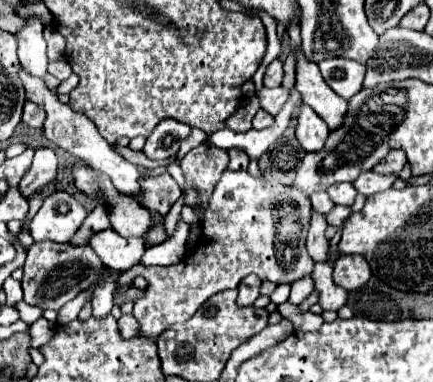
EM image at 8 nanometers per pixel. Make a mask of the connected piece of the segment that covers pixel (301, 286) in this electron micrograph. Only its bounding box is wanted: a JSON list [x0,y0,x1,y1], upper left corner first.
[289,275,315,305]

